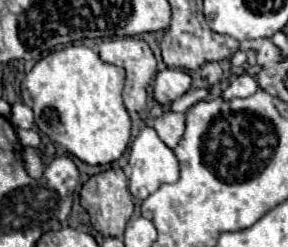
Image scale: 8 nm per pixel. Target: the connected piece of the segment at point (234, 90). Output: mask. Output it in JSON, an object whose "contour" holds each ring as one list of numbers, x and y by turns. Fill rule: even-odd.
{"contour":[[241,74,237,76,233,82,229,82,229,86,221,92,223,100,233,100,233,98,245,98,251,96,257,90,257,82,253,76,249,74]]}

